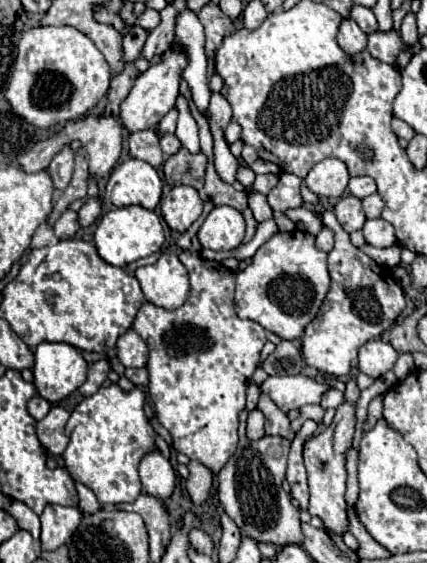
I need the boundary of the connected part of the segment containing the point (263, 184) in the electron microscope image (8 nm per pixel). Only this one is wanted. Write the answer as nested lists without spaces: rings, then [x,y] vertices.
[[[257,175],[257,179],[255,179],[253,187],[255,187],[255,191],[259,191],[259,193],[267,195],[267,193],[277,185],[277,181],[279,181],[279,177],[277,177],[277,175]]]

